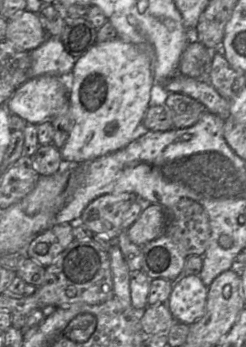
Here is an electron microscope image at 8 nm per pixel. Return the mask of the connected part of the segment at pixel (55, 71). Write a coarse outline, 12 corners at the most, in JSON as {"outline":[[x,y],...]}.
{"outline":[[60,37],[29,52],[29,78],[70,74],[76,62]]}

